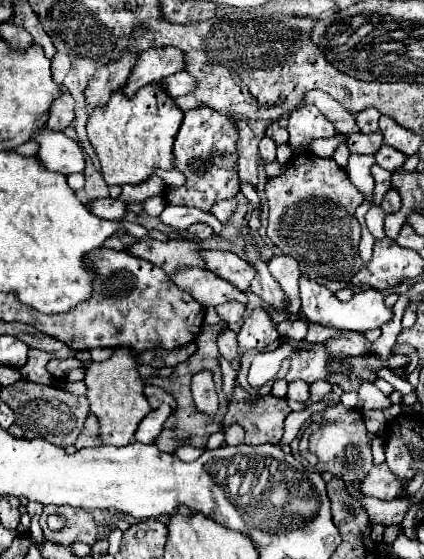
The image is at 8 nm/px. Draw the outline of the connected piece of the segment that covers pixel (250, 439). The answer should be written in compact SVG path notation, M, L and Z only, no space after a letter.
M235 386L223 425L239 423L245 429L245 443L279 443L283 437L283 421L291 409L283 399L273 395L251 399L240 386Z

